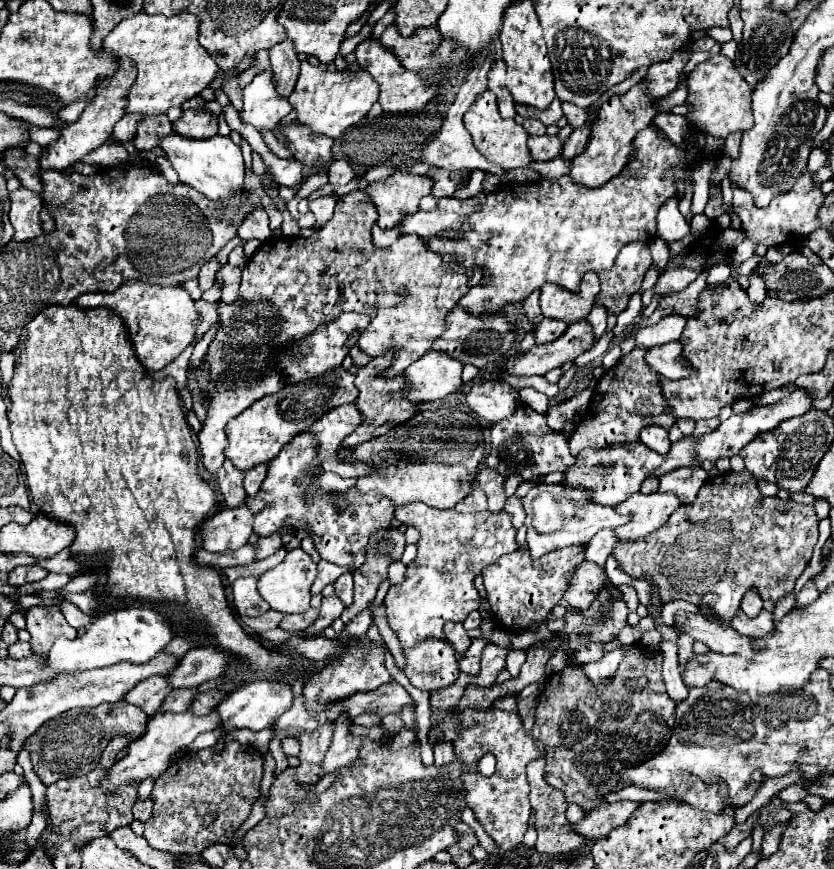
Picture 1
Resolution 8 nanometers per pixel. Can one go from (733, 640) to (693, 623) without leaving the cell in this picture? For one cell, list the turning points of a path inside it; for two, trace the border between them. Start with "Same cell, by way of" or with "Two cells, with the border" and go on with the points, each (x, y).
Same cell, by way of (713, 631)

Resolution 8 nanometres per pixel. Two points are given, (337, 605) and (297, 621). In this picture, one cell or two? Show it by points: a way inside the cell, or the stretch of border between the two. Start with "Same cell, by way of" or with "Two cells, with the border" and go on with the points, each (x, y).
Two cells, with the border (307, 631), (308, 628), (311, 628), (314, 625), (314, 622), (317, 620), (317, 617), (319, 616), (319, 611), (322, 605), (323, 598)

